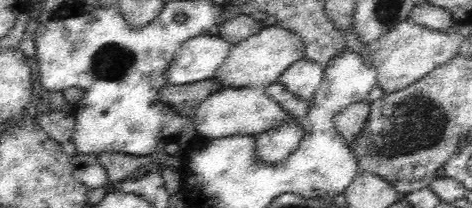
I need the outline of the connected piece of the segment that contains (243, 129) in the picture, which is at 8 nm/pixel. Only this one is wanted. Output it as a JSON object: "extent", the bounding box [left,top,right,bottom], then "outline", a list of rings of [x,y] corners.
{"extent":[192,87,288,138],"outline":[[[224,87],[219,92],[210,94],[200,105],[192,117],[192,125],[197,135],[204,138],[218,138],[222,136],[259,135],[270,128],[276,128],[288,117],[286,111],[280,108],[271,97],[266,95],[266,88]]]}

